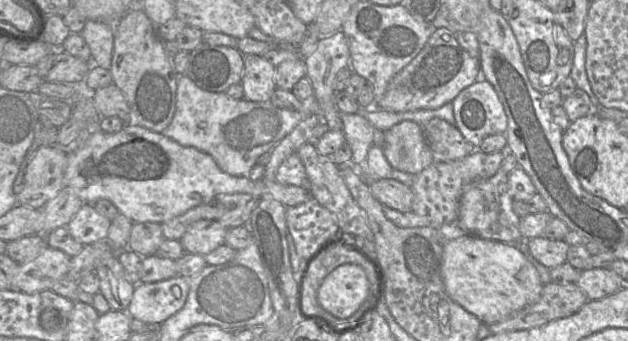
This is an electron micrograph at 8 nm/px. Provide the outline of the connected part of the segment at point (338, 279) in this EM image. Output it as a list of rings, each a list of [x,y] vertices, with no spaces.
[[[344,264],[333,270],[317,292],[319,306],[341,320],[354,316],[370,295],[370,282],[357,264]]]

